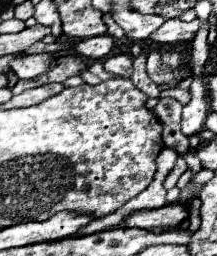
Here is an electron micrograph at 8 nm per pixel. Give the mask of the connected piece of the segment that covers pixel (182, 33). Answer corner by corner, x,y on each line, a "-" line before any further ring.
178,18
164,22
152,36
150,42
154,44
176,44
176,42
190,42
194,40
196,32
200,28
200,18
192,22
182,22

